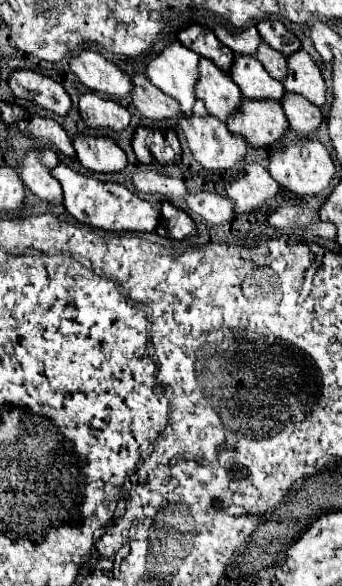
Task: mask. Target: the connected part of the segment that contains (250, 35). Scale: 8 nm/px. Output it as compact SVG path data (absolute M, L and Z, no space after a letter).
M217 25L213 29L213 33L225 47L229 47L237 55L255 55L257 47L261 43L261 35L257 33L255 27L247 27L245 31L235 33L235 31L227 31L225 27Z

